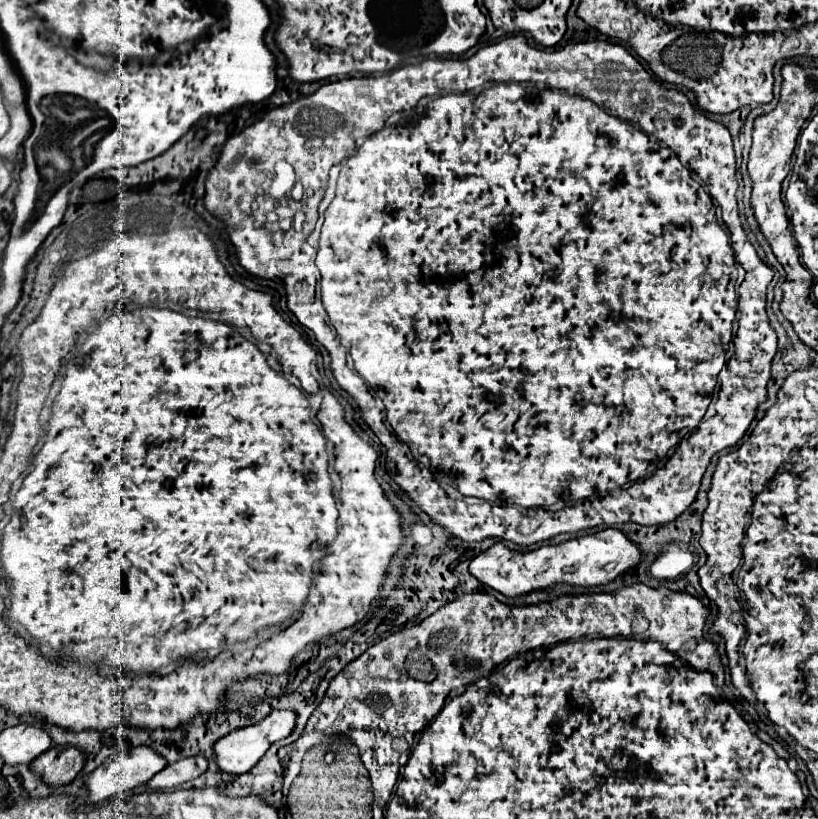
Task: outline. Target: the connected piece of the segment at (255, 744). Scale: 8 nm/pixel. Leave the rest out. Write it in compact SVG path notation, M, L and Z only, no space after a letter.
M273 711L269 717L265 717L263 721L255 723L255 725L249 725L249 727L241 727L241 729L235 729L231 733L227 733L225 737L217 739L213 743L213 753L215 753L215 763L219 767L219 771L225 771L225 773L231 773L231 775L241 775L241 773L247 773L263 755L265 751L279 739L285 739L295 727L295 715L293 711Z

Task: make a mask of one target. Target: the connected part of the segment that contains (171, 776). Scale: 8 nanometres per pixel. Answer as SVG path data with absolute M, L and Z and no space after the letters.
M185 757L175 763L169 763L165 769L161 769L157 775L147 781L147 789L173 789L179 787L195 777L199 777L207 769L207 759L203 757Z

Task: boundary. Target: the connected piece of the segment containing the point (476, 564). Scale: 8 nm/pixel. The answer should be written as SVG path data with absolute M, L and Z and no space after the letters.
M603 529L593 535L583 535L569 539L559 545L543 545L535 551L513 551L501 541L491 545L487 551L477 555L469 571L485 585L501 591L507 597L519 597L535 589L547 589L555 583L569 583L581 587L605 585L623 575L627 569L637 567L643 561L645 553L619 529Z

